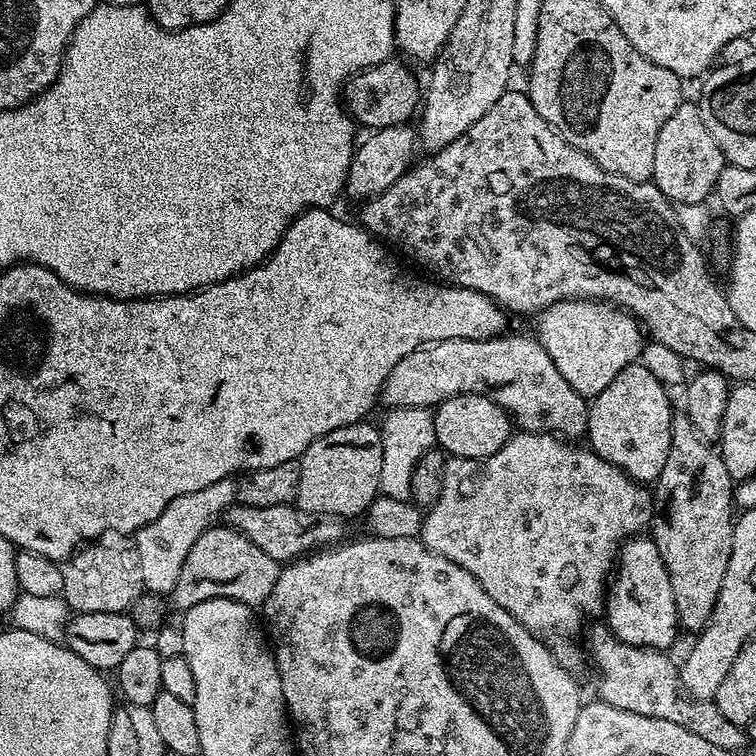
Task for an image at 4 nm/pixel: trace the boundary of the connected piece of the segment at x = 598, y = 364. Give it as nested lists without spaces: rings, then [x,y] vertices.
[[[559,300],[539,313],[534,323],[534,335],[546,354],[550,354],[558,374],[585,398],[602,394],[626,366],[637,363],[646,343],[635,316],[598,300]]]

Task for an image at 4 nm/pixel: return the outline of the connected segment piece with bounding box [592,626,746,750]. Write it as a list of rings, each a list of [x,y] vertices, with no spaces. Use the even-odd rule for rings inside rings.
[[[600,626],[592,632],[592,656],[596,659],[597,670],[601,672],[599,699],[610,706],[630,710],[630,714],[646,714],[646,718],[666,718],[666,722],[678,722],[678,726],[726,750],[745,747],[746,736],[741,725],[727,721],[715,702],[693,700],[678,691],[677,665],[671,664],[663,651],[624,644],[612,635],[608,627]]]

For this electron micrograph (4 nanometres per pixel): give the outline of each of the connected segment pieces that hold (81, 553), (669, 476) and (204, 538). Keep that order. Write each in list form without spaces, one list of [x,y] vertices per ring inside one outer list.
[[[120,538],[110,542],[94,542],[79,549],[63,565],[63,590],[61,595],[73,613],[120,613],[135,603],[144,588],[146,566],[138,554],[135,541]]]
[[[673,415],[670,426],[670,455],[662,474],[654,481],[654,511],[650,525],[650,539],[658,546],[662,562],[666,562],[666,574],[670,574],[670,587],[674,590],[674,606],[679,627],[691,634],[698,634],[708,624],[710,614],[718,602],[718,590],[722,590],[722,578],[726,578],[726,566],[730,566],[732,526],[734,523],[734,481],[726,470],[719,451],[709,441],[696,433],[690,418]]]
[[[213,526],[200,535],[194,546],[190,546],[190,554],[186,554],[182,574],[178,574],[170,600],[179,610],[193,608],[198,602],[214,598],[242,602],[256,610],[263,606],[266,598],[270,598],[270,590],[274,590],[274,582],[278,582],[281,567],[281,561],[270,558],[270,554],[254,546],[254,542],[242,533],[227,526]]]

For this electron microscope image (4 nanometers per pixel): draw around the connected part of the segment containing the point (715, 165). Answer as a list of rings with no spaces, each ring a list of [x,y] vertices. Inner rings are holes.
[[[681,102],[678,110],[666,118],[662,130],[658,130],[651,183],[672,204],[703,204],[713,195],[725,163],[718,142],[714,142],[710,130],[706,130],[706,122],[702,122],[699,107],[695,103]]]

